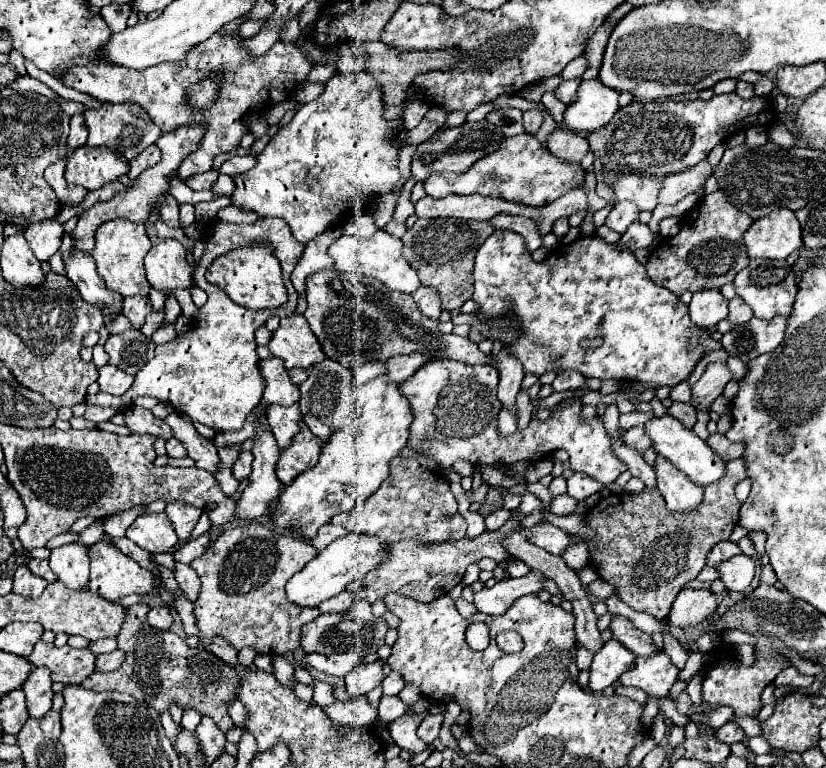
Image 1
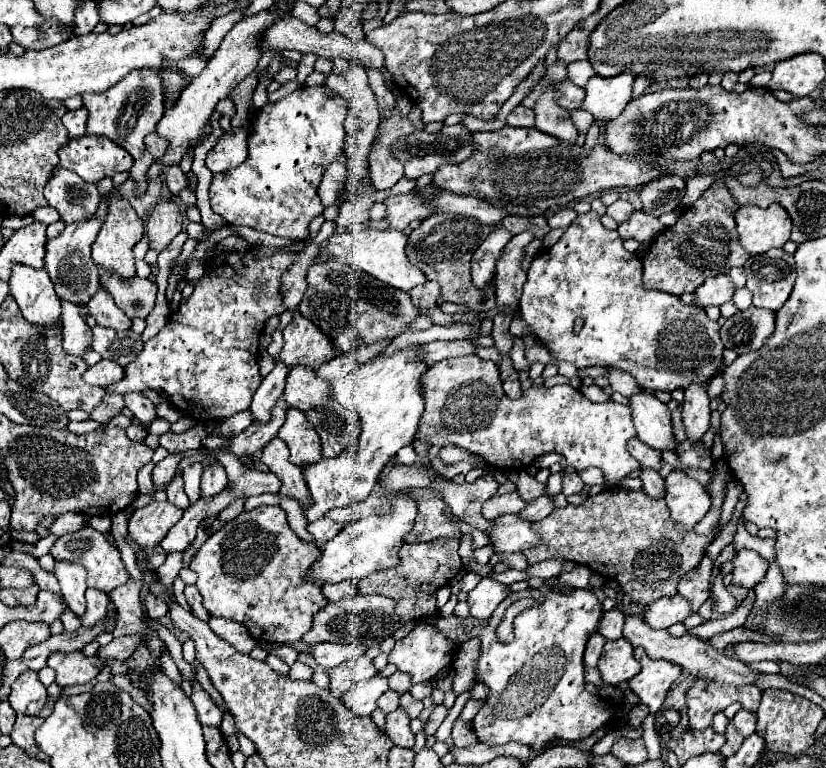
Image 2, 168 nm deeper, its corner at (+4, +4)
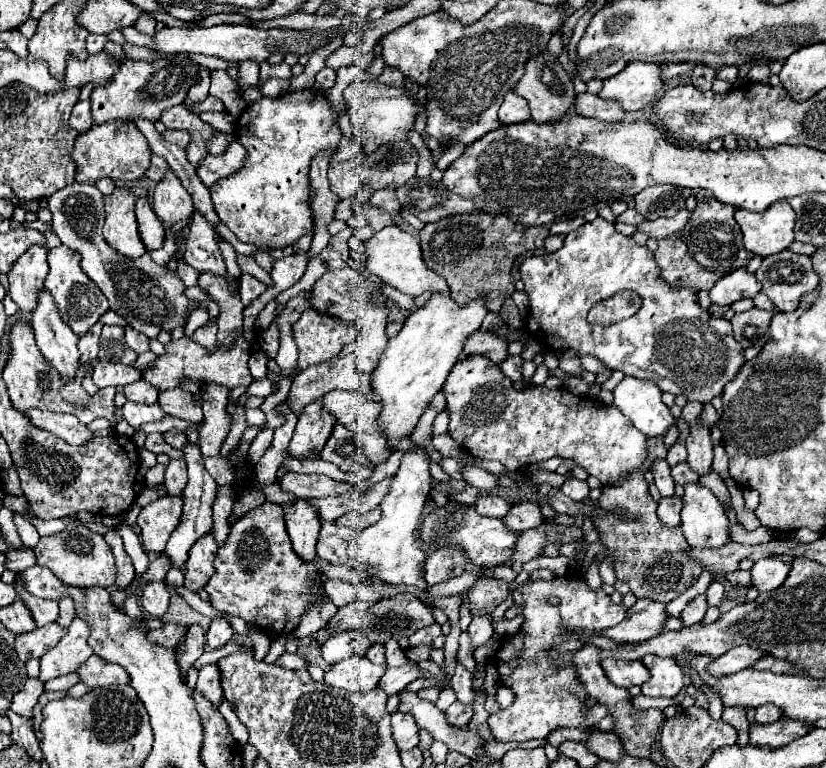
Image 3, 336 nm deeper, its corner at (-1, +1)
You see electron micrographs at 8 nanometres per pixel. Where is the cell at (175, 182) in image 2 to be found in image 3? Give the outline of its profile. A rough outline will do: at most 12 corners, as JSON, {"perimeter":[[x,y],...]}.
{"perimeter":[[152,156],[146,178],[158,182],[168,170],[168,162]]}

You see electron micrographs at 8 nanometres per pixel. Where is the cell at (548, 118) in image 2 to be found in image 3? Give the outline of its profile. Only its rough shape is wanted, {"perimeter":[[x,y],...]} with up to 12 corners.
{"perimeter":[[548,48],[524,64],[514,92],[536,122],[562,118],[576,96]]}

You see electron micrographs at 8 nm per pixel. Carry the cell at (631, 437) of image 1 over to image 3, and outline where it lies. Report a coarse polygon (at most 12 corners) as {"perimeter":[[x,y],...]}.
{"perimeter":[[666,460],[652,464],[654,484],[662,496],[674,496],[674,480]]}

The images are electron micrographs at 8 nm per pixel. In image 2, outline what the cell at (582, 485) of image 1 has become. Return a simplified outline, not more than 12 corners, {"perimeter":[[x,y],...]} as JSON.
{"perimeter":[[577,471],[563,475],[563,495],[583,491],[585,483]]}

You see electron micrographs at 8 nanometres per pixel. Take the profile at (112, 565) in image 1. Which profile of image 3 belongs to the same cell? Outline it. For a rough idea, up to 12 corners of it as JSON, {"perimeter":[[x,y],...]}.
{"perimeter":[[86,526],[44,536],[36,562],[64,584],[108,588],[110,546]]}

